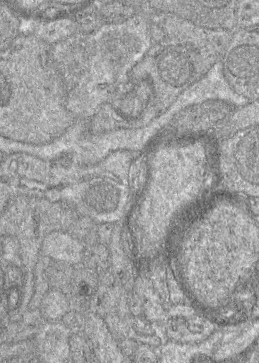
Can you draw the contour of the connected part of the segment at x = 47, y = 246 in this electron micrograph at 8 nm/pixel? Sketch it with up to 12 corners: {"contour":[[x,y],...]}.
{"contour":[[53,231],[41,255],[81,266],[83,243],[69,232]]}

